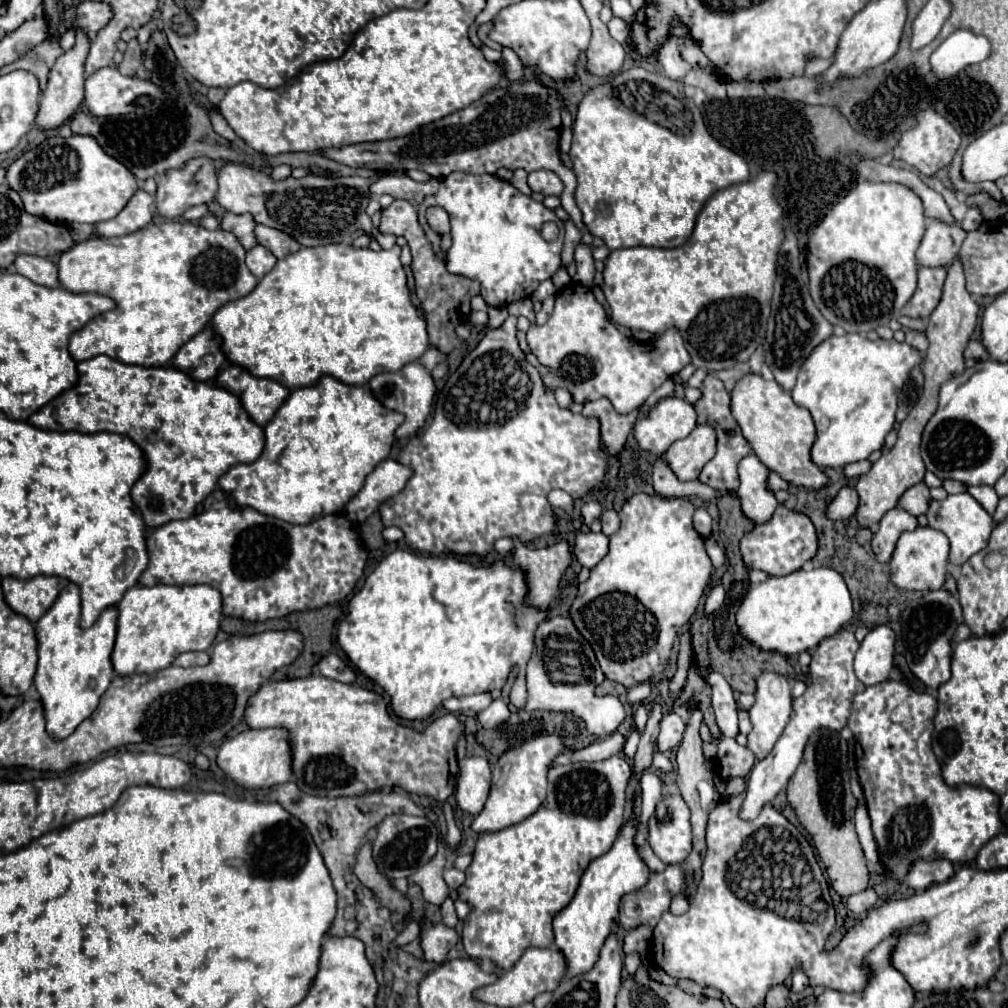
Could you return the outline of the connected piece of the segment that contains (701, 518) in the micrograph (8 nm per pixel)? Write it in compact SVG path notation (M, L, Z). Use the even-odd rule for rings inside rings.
M697 508L697 510L695 510L695 516L693 516L693 526L695 526L695 530L697 530L703 538L707 538L707 536L711 534L711 524L713 524L713 520L711 520L711 516L707 514L707 510L705 510L705 508Z

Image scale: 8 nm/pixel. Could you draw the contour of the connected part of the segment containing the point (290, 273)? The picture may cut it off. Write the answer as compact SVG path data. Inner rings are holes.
M329 244L301 248L277 260L273 270L259 280L251 294L225 304L213 316L211 328L221 340L223 354L231 364L249 374L271 378L291 390L315 386L323 376L333 376L343 384L365 386L373 374L401 370L401 366L415 362L429 348L429 336L425 320L409 300L399 254L399 246L373 252L369 248Z

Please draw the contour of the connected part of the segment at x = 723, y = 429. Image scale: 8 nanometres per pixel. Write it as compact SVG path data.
M707 374L701 384L701 398L693 404L693 408L697 412L697 424L709 424L717 432L717 452L703 466L699 480L713 488L719 488L719 490L737 490L737 486L739 486L737 464L741 462L741 458L745 458L745 454L751 454L749 442L743 438L739 424L731 416L729 402L731 402L731 398L729 398L729 392L725 390L723 382L719 378L715 378L713 374Z

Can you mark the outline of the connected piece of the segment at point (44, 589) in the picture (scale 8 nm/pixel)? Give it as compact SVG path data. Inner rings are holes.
M37 576L31 580L3 578L3 596L9 608L21 616L25 616L31 624L35 624L55 602L57 594L67 586L65 578L55 576Z

